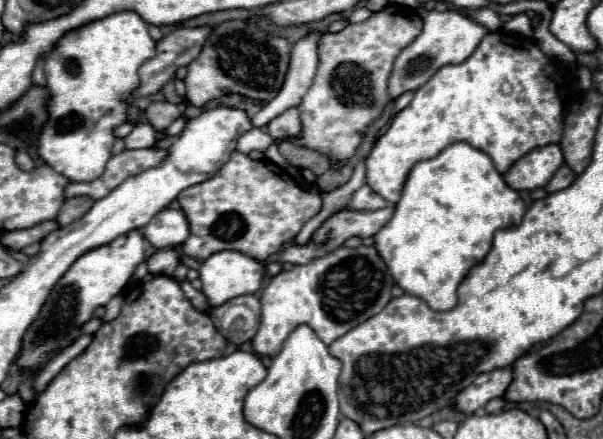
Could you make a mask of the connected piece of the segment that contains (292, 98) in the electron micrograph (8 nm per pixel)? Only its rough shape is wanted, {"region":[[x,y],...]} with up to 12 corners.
{"region":[[322,32],[300,38],[288,76],[252,124],[262,128],[298,106],[318,70]]}

